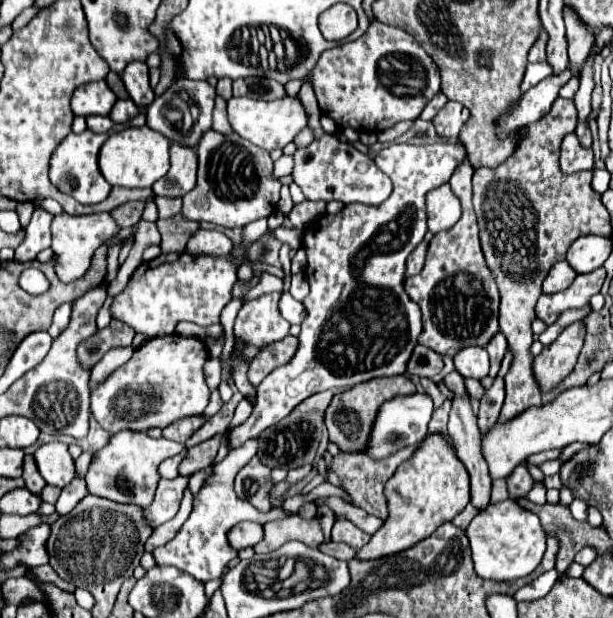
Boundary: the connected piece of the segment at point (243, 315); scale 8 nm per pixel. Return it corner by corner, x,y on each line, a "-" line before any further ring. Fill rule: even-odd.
279,293
263,295
255,301
245,303
235,319
235,337
247,341
243,353
249,361
259,351
259,347
289,335
291,325
281,317
277,309
277,301
279,301

